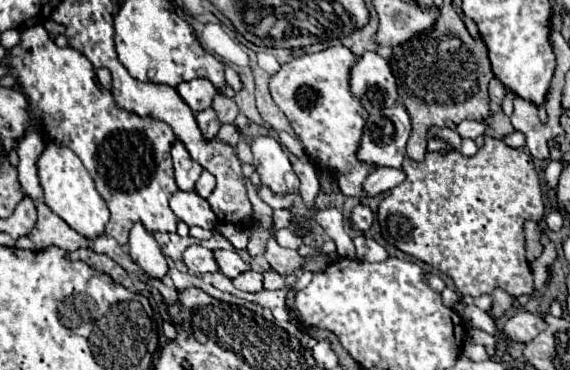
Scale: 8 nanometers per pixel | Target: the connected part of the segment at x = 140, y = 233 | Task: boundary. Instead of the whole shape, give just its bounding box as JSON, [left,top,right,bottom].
[129,222,167,278]

